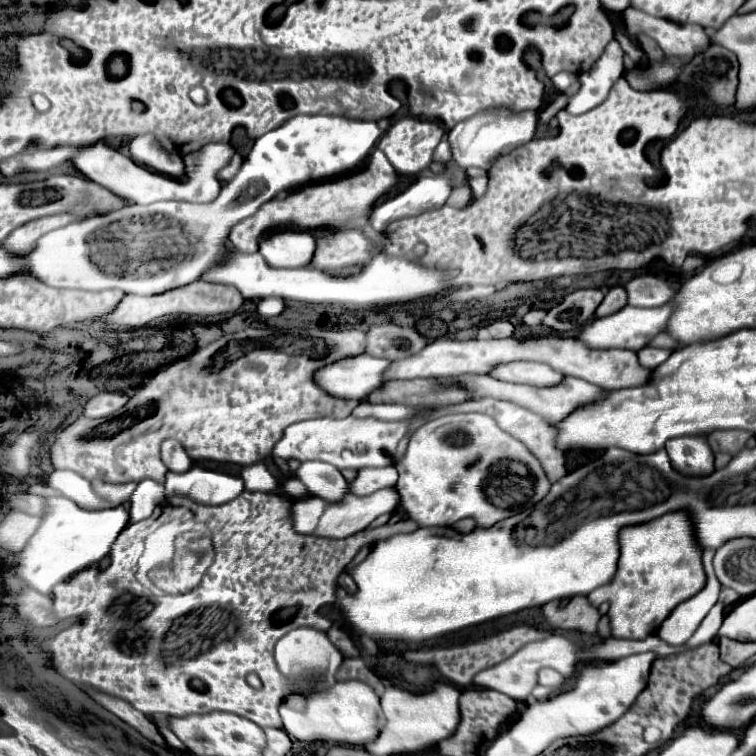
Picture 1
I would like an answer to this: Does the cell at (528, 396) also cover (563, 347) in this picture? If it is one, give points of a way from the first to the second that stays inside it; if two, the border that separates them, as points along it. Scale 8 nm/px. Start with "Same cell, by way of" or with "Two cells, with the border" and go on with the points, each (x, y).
Two cells, with the border (565, 376), (583, 379), (588, 383), (593, 383), (594, 385), (606, 388), (607, 390), (609, 390), (609, 392)

